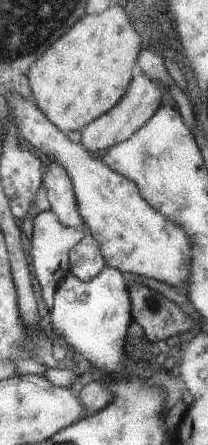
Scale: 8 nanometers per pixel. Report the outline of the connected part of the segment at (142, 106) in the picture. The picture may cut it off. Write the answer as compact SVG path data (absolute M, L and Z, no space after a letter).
M144 74L132 79L123 98L109 112L80 130L82 146L89 152L107 152L112 146L130 139L161 106L161 87L163 86Z

